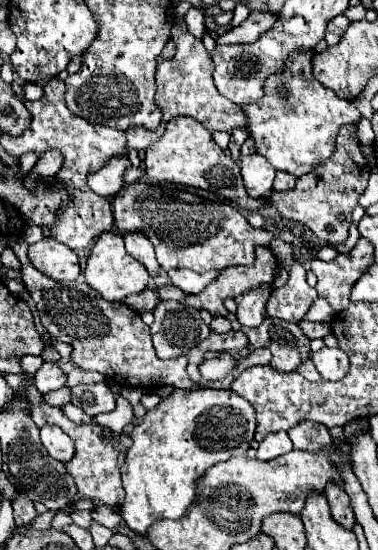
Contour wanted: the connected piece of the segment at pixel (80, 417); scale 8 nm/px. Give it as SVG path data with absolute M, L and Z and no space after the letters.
M73 404L63 406L63 412L65 412L75 424L91 424L91 422L93 422L91 416L87 416L81 408L77 408L77 406L73 406Z

